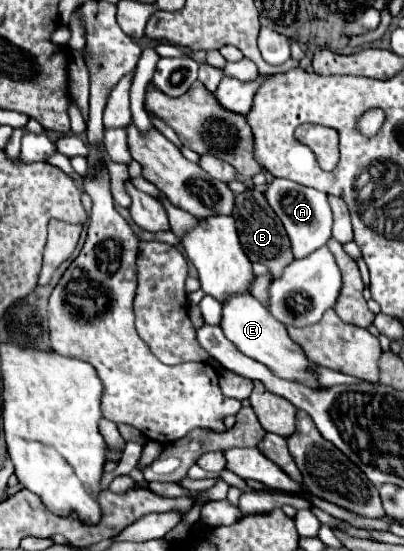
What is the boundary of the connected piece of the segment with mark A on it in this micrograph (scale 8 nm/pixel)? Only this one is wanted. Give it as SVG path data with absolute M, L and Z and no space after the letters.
M274 179L266 191L266 199L290 237L294 259L308 257L318 247L326 245L326 241L332 237L332 211L330 211L326 193L314 191L310 187L302 187L298 183L286 181L286 179Z

